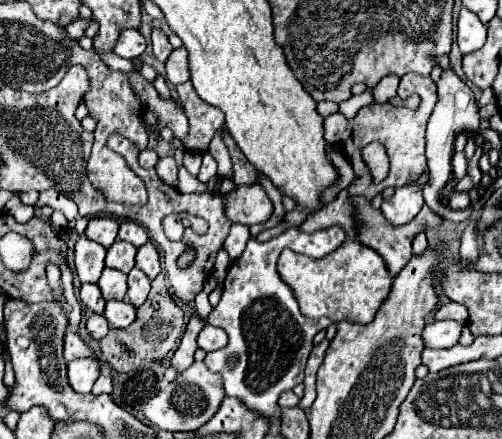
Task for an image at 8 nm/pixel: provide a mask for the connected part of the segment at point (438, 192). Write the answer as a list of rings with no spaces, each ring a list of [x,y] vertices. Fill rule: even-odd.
[[[444,71],[440,81],[436,83],[438,87],[438,103],[436,109],[428,121],[428,129],[426,129],[426,157],[428,157],[428,169],[430,169],[430,181],[424,185],[424,201],[426,205],[436,211],[442,219],[454,221],[456,223],[463,222],[469,219],[474,212],[472,206],[464,210],[453,210],[444,203],[444,191],[448,187],[448,181],[454,177],[452,171],[452,155],[454,155],[454,141],[456,135],[460,131],[474,131],[474,133],[484,133],[480,129],[480,117],[478,117],[478,105],[474,101],[472,91],[466,87],[466,83],[462,83],[454,71]],[[463,211],[463,212],[462,212]]]

